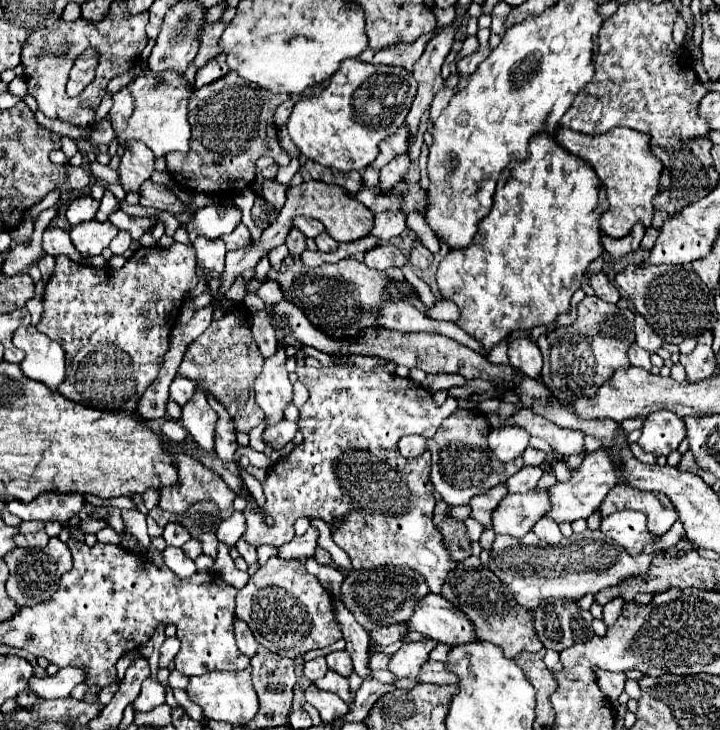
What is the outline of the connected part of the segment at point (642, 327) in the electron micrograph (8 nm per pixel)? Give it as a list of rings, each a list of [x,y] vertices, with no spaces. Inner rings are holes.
[[[636,312],[636,320],[634,320],[634,330],[636,330],[636,344],[648,352],[656,352],[662,346],[660,336],[656,336],[652,332],[652,328],[646,324],[646,320]]]

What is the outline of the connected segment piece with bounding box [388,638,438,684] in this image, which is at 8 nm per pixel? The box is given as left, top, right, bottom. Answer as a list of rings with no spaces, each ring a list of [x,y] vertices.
[[[416,640],[416,642],[404,642],[402,648],[390,658],[390,672],[394,672],[398,678],[410,678],[416,684],[420,668],[428,662],[428,654],[436,648],[436,640]]]

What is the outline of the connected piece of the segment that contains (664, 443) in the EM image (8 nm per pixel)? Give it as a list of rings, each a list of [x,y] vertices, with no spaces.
[[[660,410],[654,412],[652,416],[646,416],[638,444],[644,448],[644,452],[668,456],[684,440],[686,436],[684,430],[686,430],[684,420],[680,416],[668,410]]]

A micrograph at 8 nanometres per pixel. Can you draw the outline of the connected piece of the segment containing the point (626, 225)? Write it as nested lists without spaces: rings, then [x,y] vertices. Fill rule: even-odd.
[[[560,128],[556,140],[562,148],[572,152],[574,156],[590,162],[600,182],[606,186],[610,210],[604,212],[600,218],[600,228],[604,234],[608,234],[610,238],[622,238],[622,236],[628,236],[628,232],[638,222],[644,228],[652,226],[652,216],[654,216],[652,202],[654,202],[654,196],[658,194],[662,164],[656,156],[652,156],[648,136],[630,128],[612,128],[612,132],[598,134],[598,136],[578,134],[574,130]]]

